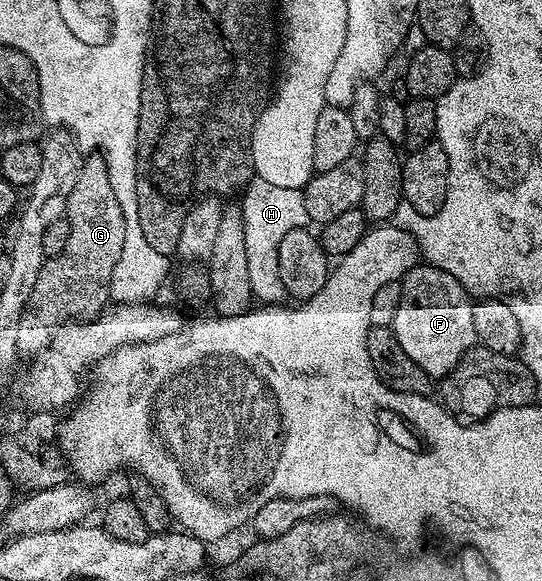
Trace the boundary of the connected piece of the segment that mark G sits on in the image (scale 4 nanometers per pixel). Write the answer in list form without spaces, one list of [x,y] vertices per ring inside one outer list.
[[[93,153],[84,156],[79,177],[66,199],[63,217],[71,225],[71,237],[67,237],[67,249],[63,249],[63,253],[46,258],[30,300],[23,309],[17,347],[22,356],[40,355],[62,327],[74,321],[96,319],[110,302],[109,283],[123,253],[125,226],[104,158]]]

